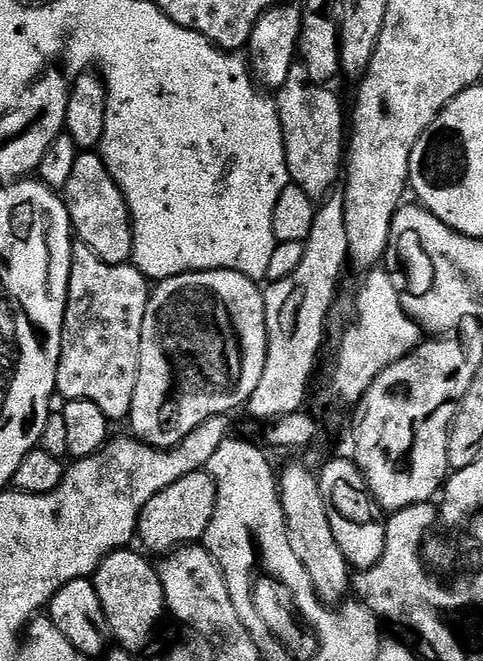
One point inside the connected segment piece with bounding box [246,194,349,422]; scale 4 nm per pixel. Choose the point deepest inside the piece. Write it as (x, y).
(297, 307)

